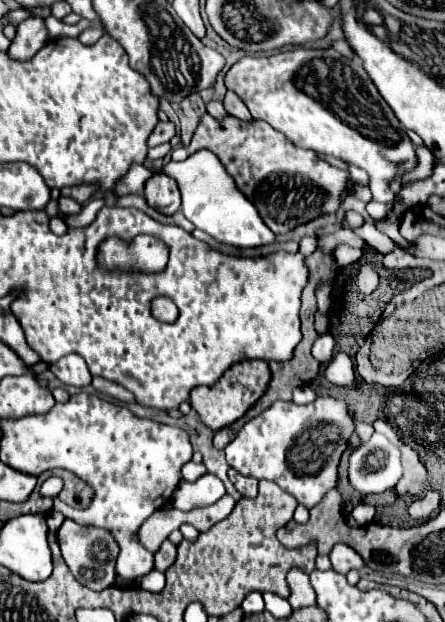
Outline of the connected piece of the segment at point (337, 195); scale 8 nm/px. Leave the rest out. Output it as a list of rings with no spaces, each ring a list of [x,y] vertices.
[[[204,115],[190,145],[173,150],[171,159],[184,161],[200,149],[208,149],[214,155],[218,155],[218,159],[224,163],[226,171],[234,177],[238,189],[258,209],[262,221],[272,229],[274,235],[284,235],[284,233],[296,229],[298,225],[320,217],[322,213],[336,213],[340,209],[340,205],[344,203],[344,199],[350,195],[350,173],[348,171],[342,171],[342,169],[328,165],[314,151],[288,145],[284,141],[284,137],[280,137],[280,133],[276,133],[264,121],[248,121],[246,123],[246,121],[240,121],[236,117],[230,117],[230,115],[226,115],[224,119],[218,121],[210,115]]]

